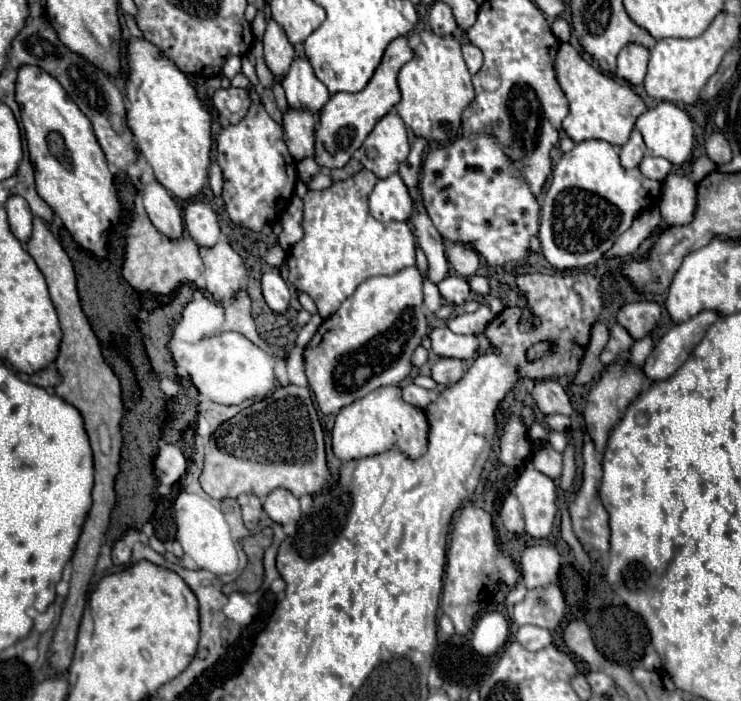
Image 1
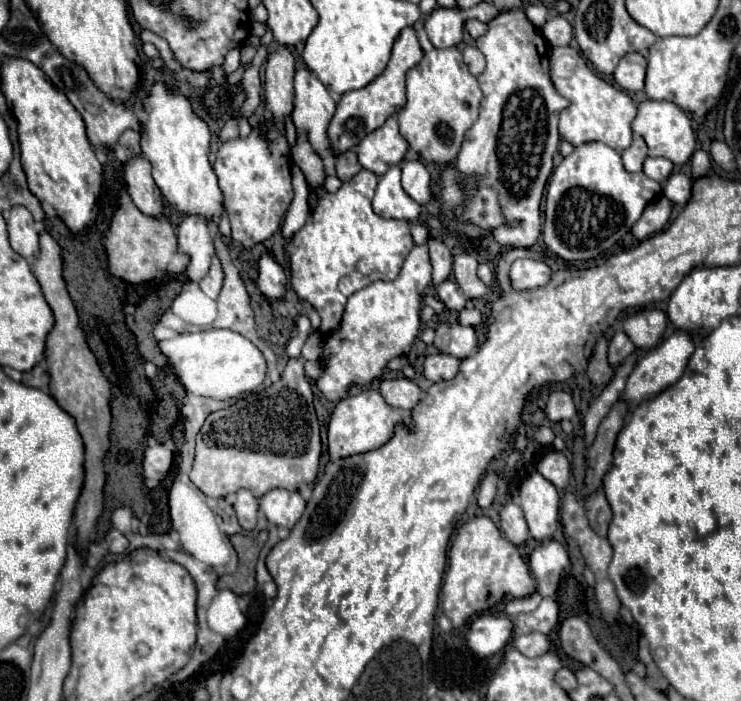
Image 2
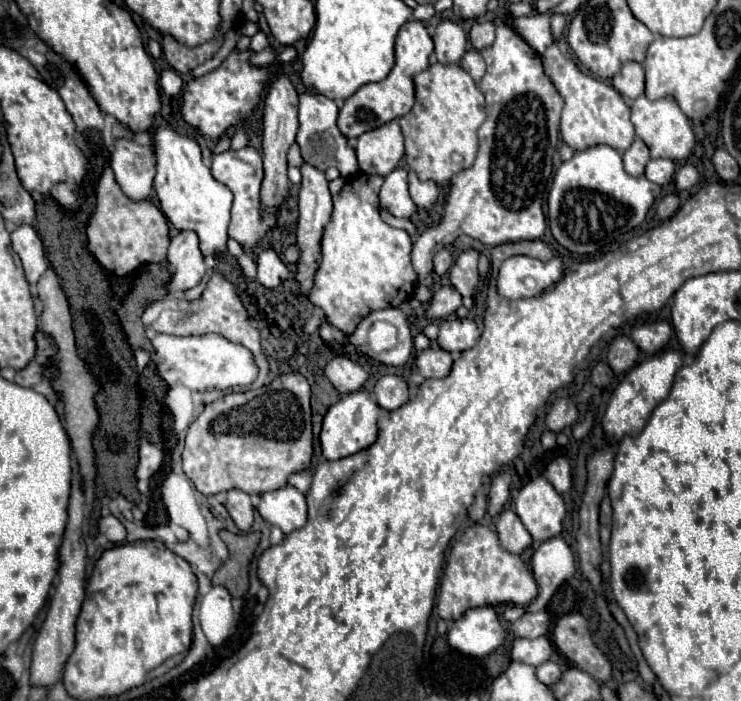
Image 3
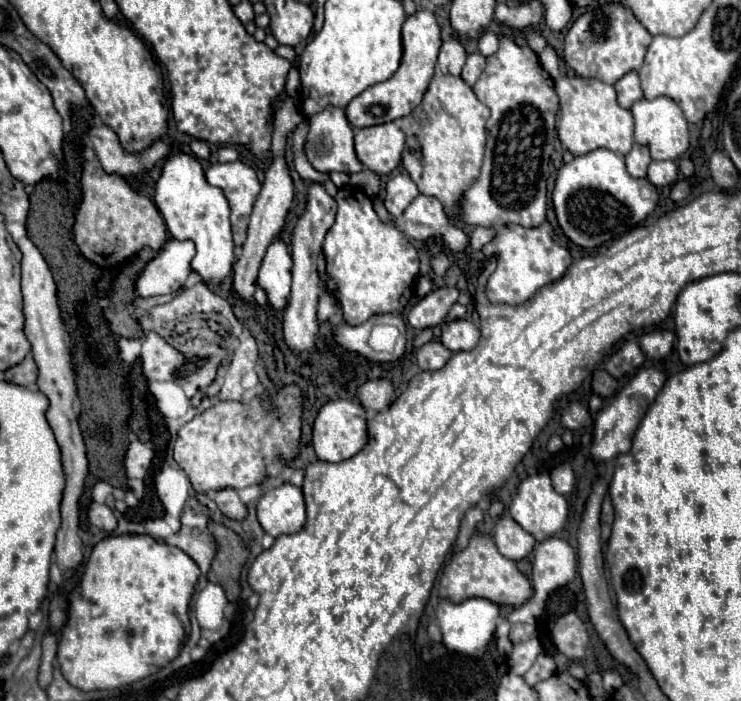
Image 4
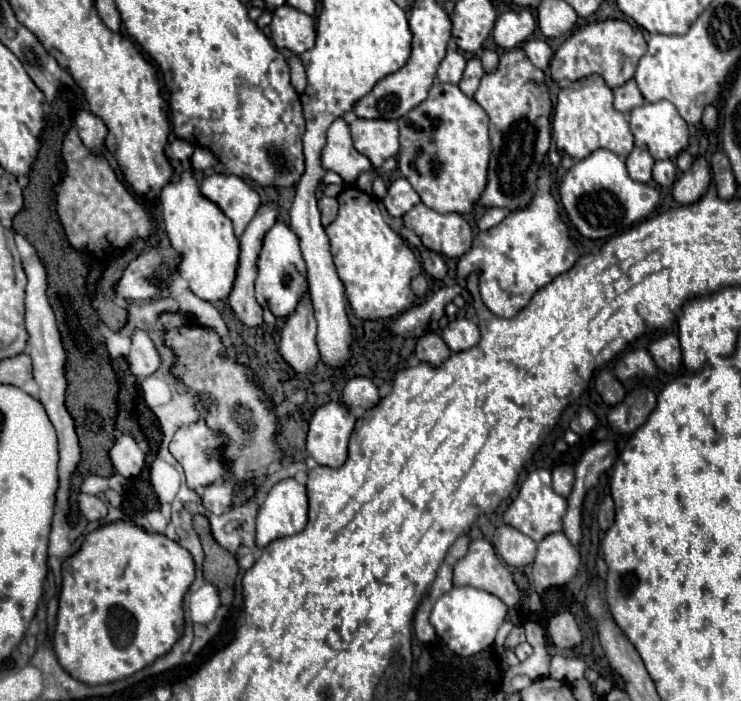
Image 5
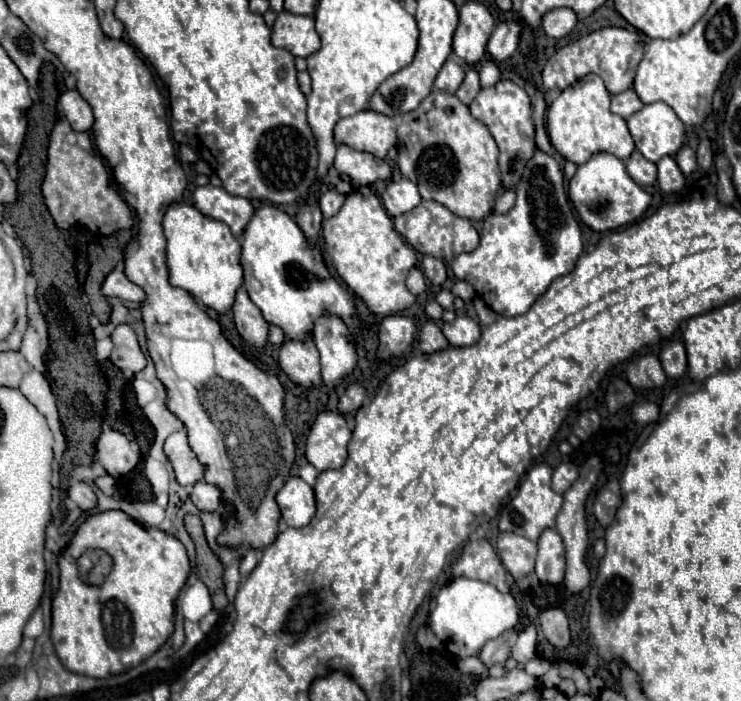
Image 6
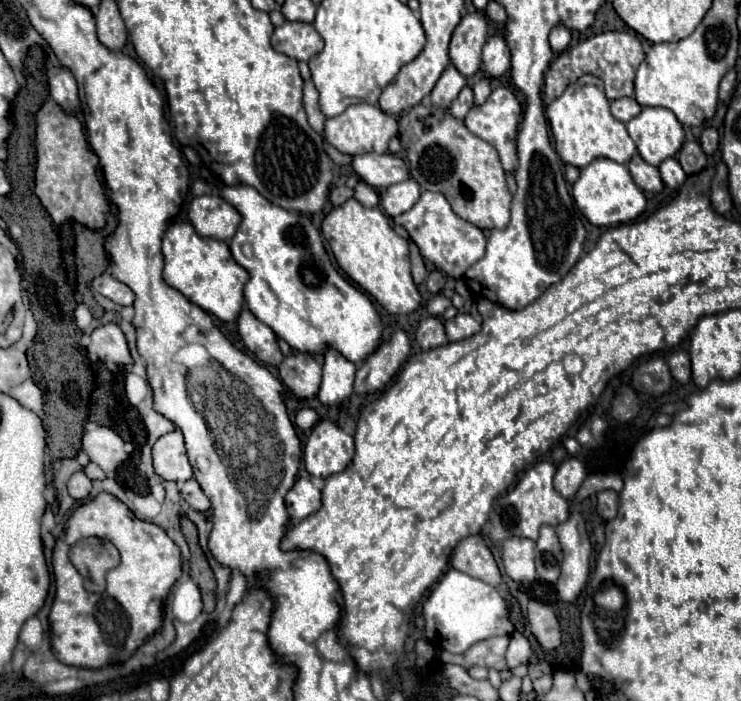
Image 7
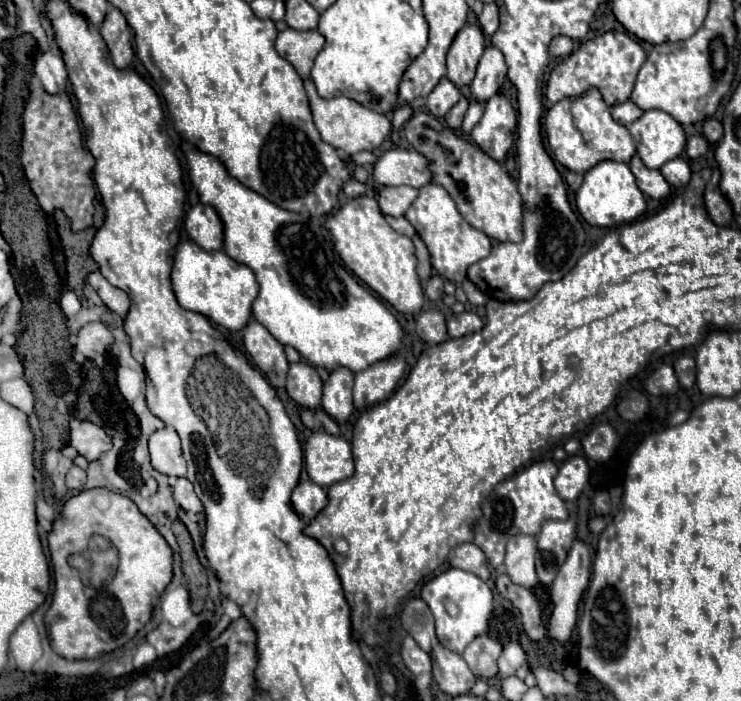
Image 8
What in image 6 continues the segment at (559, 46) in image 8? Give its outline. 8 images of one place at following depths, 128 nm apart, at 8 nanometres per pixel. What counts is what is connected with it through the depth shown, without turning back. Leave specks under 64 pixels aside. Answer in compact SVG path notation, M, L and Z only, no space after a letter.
M554 8L542 16L542 28L550 38L564 38L576 26L572 8Z

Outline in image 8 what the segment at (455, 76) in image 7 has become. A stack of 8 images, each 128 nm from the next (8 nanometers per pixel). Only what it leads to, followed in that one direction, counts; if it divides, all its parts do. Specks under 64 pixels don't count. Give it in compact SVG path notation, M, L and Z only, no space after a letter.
M442 78L438 82L438 86L432 90L432 94L426 100L426 106L430 110L430 114L434 114L436 118L442 118L460 98L460 90L456 88L456 84L450 78Z

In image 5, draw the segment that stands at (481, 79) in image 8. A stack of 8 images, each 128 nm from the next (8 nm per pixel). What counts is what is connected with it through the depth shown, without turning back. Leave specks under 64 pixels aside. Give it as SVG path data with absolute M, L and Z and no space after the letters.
M528 8L508 10L494 24L494 40L500 48L520 46L536 28L536 20Z

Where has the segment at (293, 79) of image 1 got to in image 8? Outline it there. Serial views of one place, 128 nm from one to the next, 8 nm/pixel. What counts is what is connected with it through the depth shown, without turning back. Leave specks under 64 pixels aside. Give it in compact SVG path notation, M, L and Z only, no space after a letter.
M392 148L378 156L372 170L372 180L382 186L412 186L420 188L430 182L426 160L418 152Z

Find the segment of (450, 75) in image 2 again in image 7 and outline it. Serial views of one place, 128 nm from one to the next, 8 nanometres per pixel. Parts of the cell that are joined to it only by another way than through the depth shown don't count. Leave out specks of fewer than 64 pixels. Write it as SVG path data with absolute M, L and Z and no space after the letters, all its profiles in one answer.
M418 104L410 108L400 118L398 140L406 152L410 176L422 190L444 194L460 218L482 230L506 228L512 194L508 192L506 172L498 152L486 140L474 136L464 122L448 112L448 108L434 104Z

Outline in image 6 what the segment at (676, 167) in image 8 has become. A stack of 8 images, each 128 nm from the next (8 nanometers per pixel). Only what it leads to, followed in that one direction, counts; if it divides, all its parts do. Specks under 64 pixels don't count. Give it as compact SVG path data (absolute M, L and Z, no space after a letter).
M666 156L658 162L658 184L664 192L678 192L684 188L684 174L680 172L680 168L676 168L674 158Z

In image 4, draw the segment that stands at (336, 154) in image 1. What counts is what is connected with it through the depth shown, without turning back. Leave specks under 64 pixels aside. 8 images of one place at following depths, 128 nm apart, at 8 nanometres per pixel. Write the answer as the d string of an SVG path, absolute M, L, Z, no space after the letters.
M418 10L416 14L408 16L402 26L402 62L400 68L380 84L366 88L346 106L346 118L352 128L366 128L374 124L392 122L396 118L408 116L416 104L420 104L436 66L436 56L440 50L442 38L440 28L436 24L436 16L430 10Z

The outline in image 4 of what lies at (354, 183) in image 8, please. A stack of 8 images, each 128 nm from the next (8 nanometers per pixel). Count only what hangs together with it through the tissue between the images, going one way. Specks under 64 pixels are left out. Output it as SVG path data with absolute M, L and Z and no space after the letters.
M312 182L306 188L304 214L298 218L298 224L292 232L294 268L292 268L292 294L290 294L286 310L284 310L284 338L286 338L286 344L294 352L312 350L316 344L316 336L318 336L316 308L318 308L318 296L320 296L320 288L322 288L320 274L318 274L320 260L322 260L320 252L322 252L324 236L330 230L330 226L334 224L334 218L336 218L336 200L326 194L324 184Z

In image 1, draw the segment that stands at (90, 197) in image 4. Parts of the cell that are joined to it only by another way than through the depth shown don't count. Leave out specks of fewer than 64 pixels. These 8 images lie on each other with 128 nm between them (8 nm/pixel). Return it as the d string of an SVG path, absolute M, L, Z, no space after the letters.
M134 216L126 230L126 260L122 266L122 274L134 290L166 296L182 284L194 282L202 272L204 264L198 254L198 246L188 234L184 234L184 240L168 240L146 216Z

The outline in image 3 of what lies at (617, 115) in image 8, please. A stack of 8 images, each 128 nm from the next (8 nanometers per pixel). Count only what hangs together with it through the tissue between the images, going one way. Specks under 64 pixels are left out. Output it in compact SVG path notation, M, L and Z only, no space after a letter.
M626 62L622 70L612 78L614 88L626 98L634 100L644 94L644 68L640 62Z

